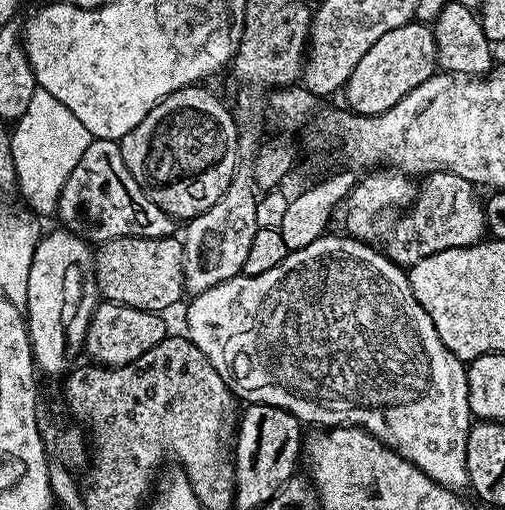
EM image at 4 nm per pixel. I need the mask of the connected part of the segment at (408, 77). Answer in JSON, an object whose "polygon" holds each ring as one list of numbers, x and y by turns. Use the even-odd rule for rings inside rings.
{"polygon":[[420,21,399,25,399,29,383,33,383,37,363,53,359,65,355,65,343,88,348,110,358,115,381,115,403,101,411,89,423,85,437,70,437,42,432,26]]}

